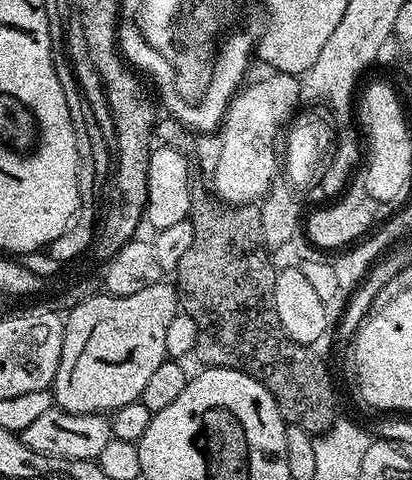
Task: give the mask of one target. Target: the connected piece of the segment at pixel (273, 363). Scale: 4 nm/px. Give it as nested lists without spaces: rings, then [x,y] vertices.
[[[209,195],[193,197],[193,204],[190,207],[188,219],[194,224],[194,237],[192,238],[192,246],[188,247],[188,252],[178,257],[176,276],[176,287],[178,290],[178,303],[181,311],[188,314],[188,318],[192,318],[192,322],[196,322],[196,346],[192,353],[193,359],[199,360],[199,365],[208,368],[231,368],[232,370],[240,370],[244,374],[248,374],[252,378],[256,378],[268,390],[268,394],[272,394],[272,398],[276,402],[276,406],[280,410],[282,419],[292,426],[300,426],[306,432],[311,434],[321,434],[333,427],[336,421],[334,414],[334,384],[330,381],[330,372],[326,369],[326,364],[320,357],[314,353],[313,347],[296,342],[284,330],[284,326],[280,326],[280,318],[276,314],[276,306],[274,305],[274,277],[276,275],[276,264],[270,261],[271,254],[268,247],[262,240],[261,234],[261,214],[259,209],[254,206],[227,206],[217,199],[211,198]]]

